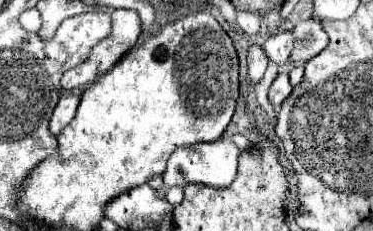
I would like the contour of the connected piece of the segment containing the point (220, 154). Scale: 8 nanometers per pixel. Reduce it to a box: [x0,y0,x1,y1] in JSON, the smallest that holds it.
[157,137,240,199]

